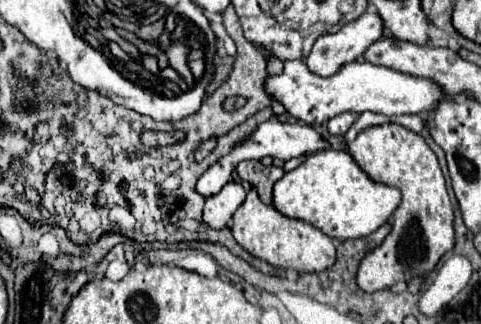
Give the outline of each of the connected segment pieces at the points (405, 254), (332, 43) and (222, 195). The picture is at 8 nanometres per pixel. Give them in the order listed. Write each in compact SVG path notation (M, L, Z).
M382 124L362 130L356 140L350 142L348 152L374 182L394 186L402 192L402 202L394 212L392 232L382 244L366 252L358 264L358 288L364 292L378 292L390 290L400 282L408 286L414 278L426 280L438 260L456 244L454 210L436 154L416 132L400 124Z
M364 12L360 18L344 24L338 32L334 32L334 34L322 34L316 40L312 52L308 54L306 66L310 68L310 72L314 72L318 76L332 76L334 72L338 72L338 68L342 68L342 64L350 64L350 62L358 60L366 52L366 48L370 44L374 44L376 40L380 40L382 38L382 28L384 28L384 22L382 22L382 18L378 14Z
M228 182L216 196L206 198L204 206L204 222L214 228L222 230L230 224L234 212L242 206L246 198L246 190L238 182Z

